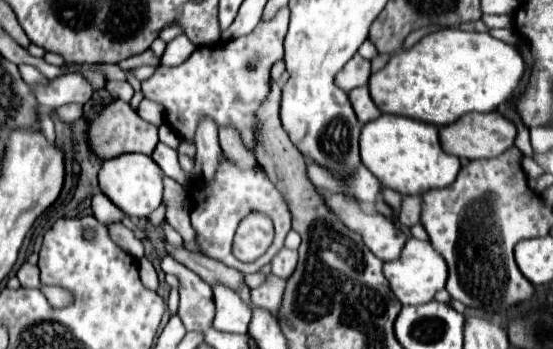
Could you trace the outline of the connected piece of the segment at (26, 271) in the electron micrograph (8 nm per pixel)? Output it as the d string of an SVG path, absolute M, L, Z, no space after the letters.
M25 261L21 269L17 271L17 277L21 281L21 287L39 287L39 267Z

